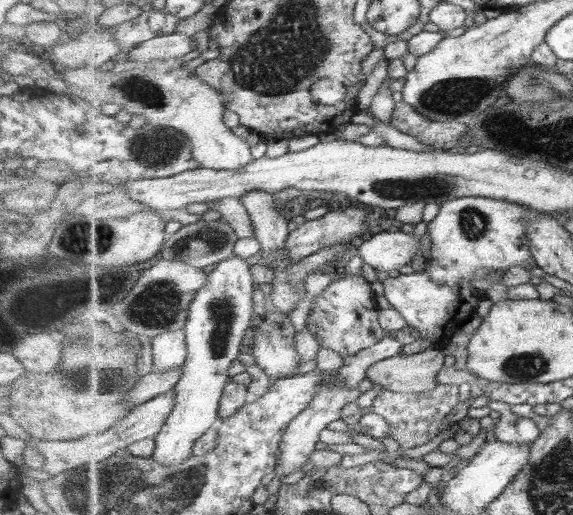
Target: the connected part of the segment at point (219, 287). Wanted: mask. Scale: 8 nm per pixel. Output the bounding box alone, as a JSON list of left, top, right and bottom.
[153,255,254,465]

